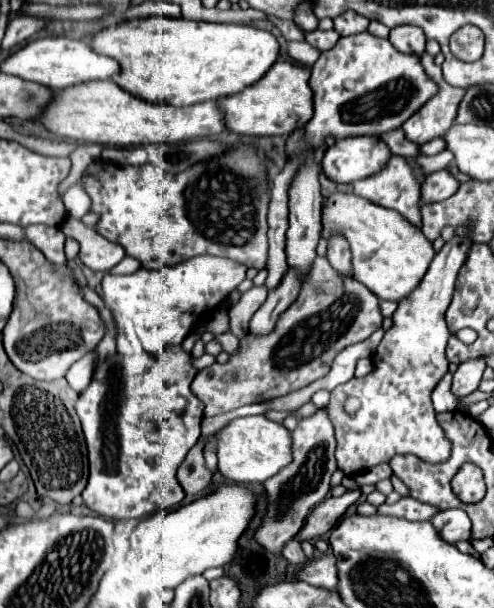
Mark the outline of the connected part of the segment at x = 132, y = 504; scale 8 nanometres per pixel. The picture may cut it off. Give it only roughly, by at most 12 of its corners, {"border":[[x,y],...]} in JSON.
{"border":[[182,346],[98,364],[76,402],[82,498],[104,518],[182,502],[202,434]]}

